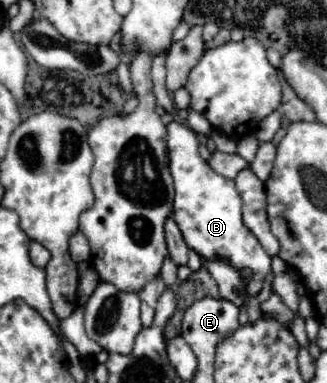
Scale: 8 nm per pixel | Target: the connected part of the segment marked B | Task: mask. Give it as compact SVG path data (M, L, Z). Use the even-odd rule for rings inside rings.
M171 122L167 126L167 152L169 170L175 180L173 220L181 228L187 246L199 252L199 256L219 256L221 260L229 260L235 268L251 268L253 278L247 282L247 290L249 296L255 296L261 290L265 274L271 270L271 256L243 226L243 202L235 188L235 182L223 178L209 164L205 164L199 154L199 138L187 124Z

